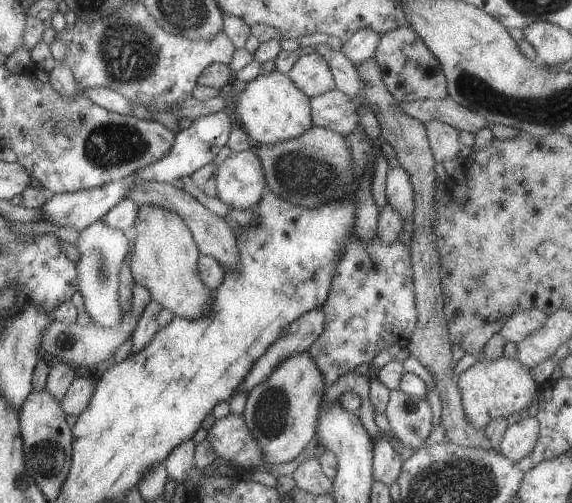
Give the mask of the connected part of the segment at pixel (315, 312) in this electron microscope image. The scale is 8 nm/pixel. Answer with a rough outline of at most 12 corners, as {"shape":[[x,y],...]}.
{"shape":[[322,306],[300,315],[251,365],[238,392],[252,389],[286,356],[322,333]]}

